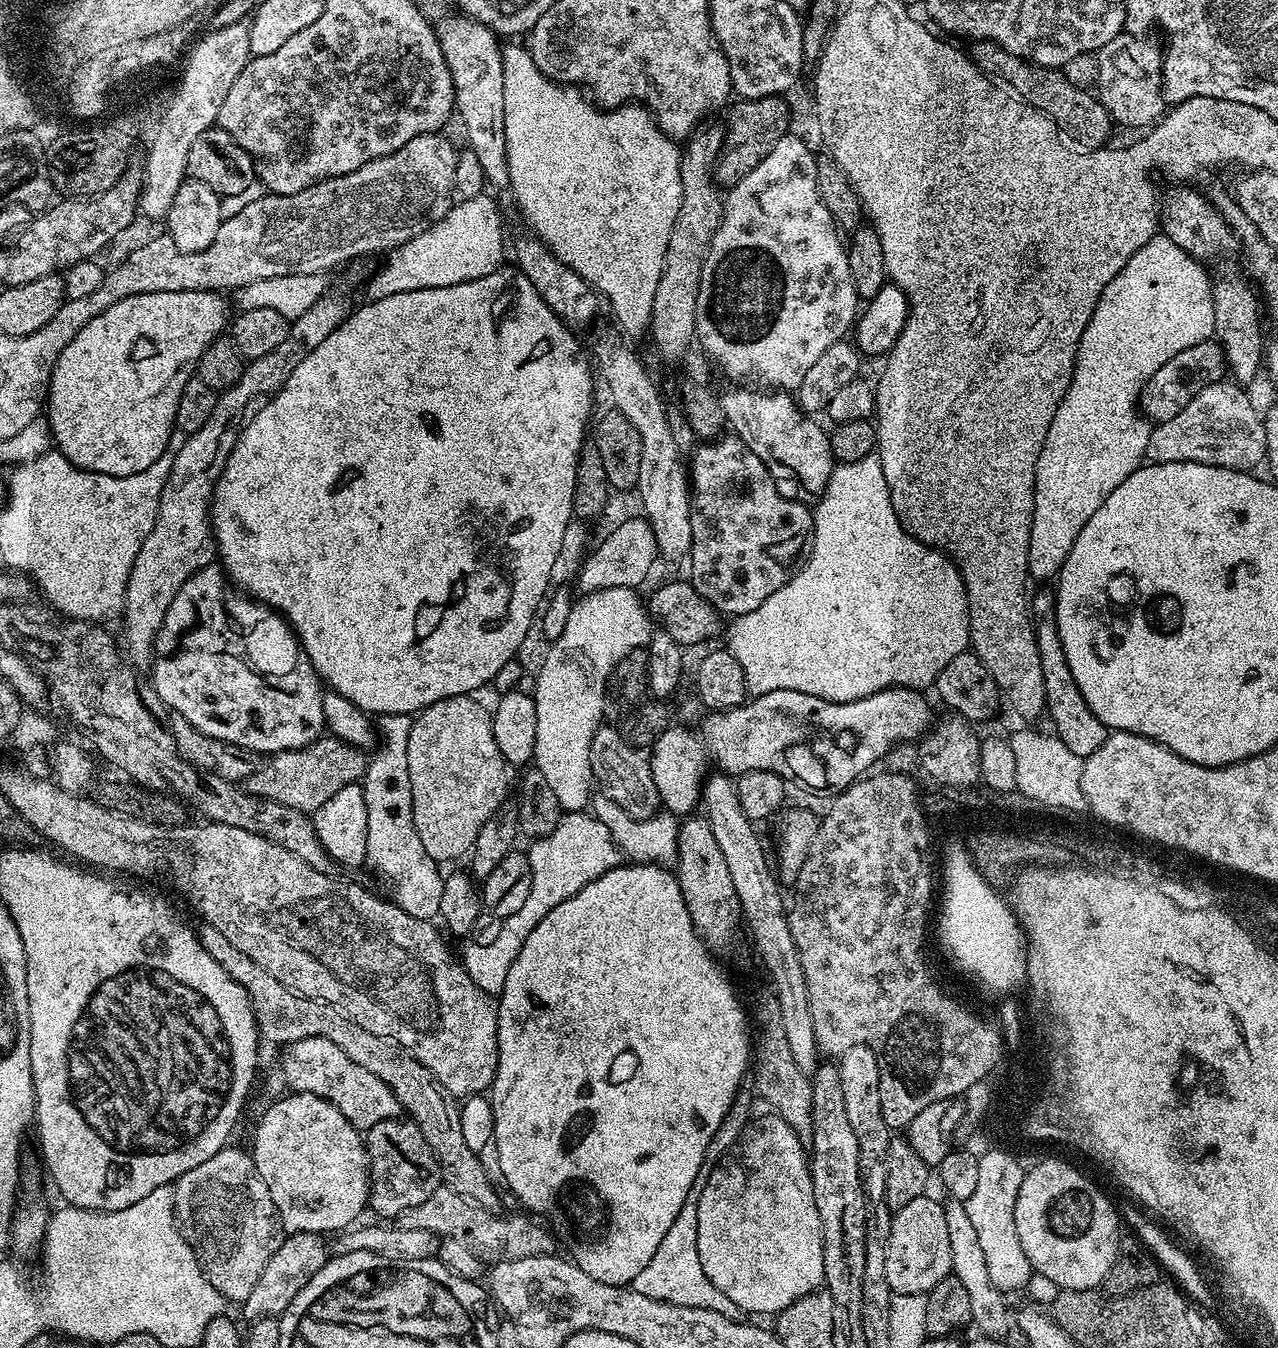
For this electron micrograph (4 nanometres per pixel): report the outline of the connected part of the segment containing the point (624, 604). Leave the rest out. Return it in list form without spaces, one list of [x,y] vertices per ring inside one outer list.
[[[635,588],[598,589],[596,592],[581,595],[572,605],[572,613],[570,614],[569,620],[566,622],[566,630],[562,630],[562,634],[557,640],[551,641],[549,648],[552,649],[545,654],[544,661],[540,664],[540,673],[536,676],[536,689],[534,689],[536,713],[538,714],[538,730],[536,731],[536,741],[534,742],[534,754],[532,755],[532,759],[534,761],[534,766],[542,774],[542,778],[546,778],[546,786],[550,786],[550,790],[554,790],[554,798],[558,798],[561,809],[567,814],[561,815],[558,826],[554,826],[554,830],[550,830],[550,834],[533,839],[531,843],[529,843],[532,845],[530,845],[529,848],[526,848],[526,855],[530,862],[530,874],[532,875],[530,878],[530,895],[526,897],[526,903],[524,903],[516,913],[503,917],[499,935],[494,938],[494,942],[490,942],[487,946],[482,946],[475,942],[468,942],[468,945],[464,948],[464,956],[462,955],[464,969],[470,974],[474,986],[478,986],[484,993],[493,998],[499,997],[500,991],[506,986],[506,974],[510,970],[510,966],[514,966],[514,958],[518,958],[518,950],[522,950],[522,942],[526,942],[526,938],[530,938],[530,930],[534,930],[534,926],[538,926],[538,922],[542,922],[542,918],[546,918],[546,914],[550,914],[550,910],[554,910],[554,906],[566,902],[566,898],[574,898],[574,894],[578,894],[578,890],[582,890],[582,886],[594,882],[594,878],[600,878],[602,874],[606,874],[610,870],[621,867],[621,850],[619,846],[615,844],[615,840],[611,837],[606,826],[604,826],[602,822],[599,821],[599,818],[594,816],[591,811],[576,811],[578,811],[579,808],[586,807],[587,809],[589,807],[590,797],[594,792],[594,777],[592,775],[592,767],[590,766],[590,742],[594,738],[596,729],[601,727],[602,721],[606,716],[606,689],[612,675],[612,670],[616,667],[616,663],[619,662],[622,657],[626,654],[630,654],[634,650],[643,649],[650,639],[650,627],[648,628],[649,621],[647,619],[645,619],[646,621],[640,620],[640,608],[642,612],[642,604],[641,601],[640,604],[636,601],[636,595],[638,595],[638,592]]]

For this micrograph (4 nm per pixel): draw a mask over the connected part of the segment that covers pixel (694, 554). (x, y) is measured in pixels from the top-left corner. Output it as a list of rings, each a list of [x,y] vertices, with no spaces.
[[[724,434],[715,442],[704,442],[699,445],[691,453],[690,459],[690,534],[692,535],[692,550],[690,553],[690,561],[692,560],[692,576],[690,582],[698,590],[698,594],[702,594],[702,598],[706,598],[706,602],[710,602],[716,607],[716,611],[728,618],[745,616],[750,614],[750,610],[758,610],[758,606],[762,606],[762,602],[766,602],[766,598],[770,598],[770,594],[774,594],[774,590],[778,590],[782,586],[788,584],[788,580],[796,575],[797,568],[800,567],[805,559],[806,553],[812,546],[812,518],[813,509],[808,508],[799,499],[791,500],[788,496],[780,493],[781,485],[772,479],[772,475],[766,470],[766,466],[758,458],[758,454],[754,454],[754,450],[747,448],[735,434]]]

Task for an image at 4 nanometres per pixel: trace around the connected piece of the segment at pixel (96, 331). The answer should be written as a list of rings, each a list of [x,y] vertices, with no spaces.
[[[202,290],[134,294],[130,298],[122,298],[122,302],[114,302],[114,306],[110,306],[110,310],[102,310],[102,314],[90,318],[90,322],[86,322],[86,326],[82,326],[82,330],[78,330],[78,334],[74,334],[70,346],[66,346],[66,350],[62,350],[62,354],[58,354],[58,362],[54,366],[50,378],[46,419],[48,428],[52,431],[52,444],[55,451],[61,452],[71,464],[82,470],[110,474],[111,476],[138,474],[142,470],[146,470],[146,466],[154,466],[154,462],[158,462],[158,458],[162,458],[162,454],[167,450],[170,434],[176,428],[178,398],[182,398],[182,390],[186,386],[186,382],[195,377],[198,362],[202,358],[202,354],[206,354],[206,346],[210,346],[210,342],[221,339],[223,332],[220,331],[223,328],[225,331],[229,327],[230,312],[227,312],[228,304],[222,297],[220,292],[203,292]]]

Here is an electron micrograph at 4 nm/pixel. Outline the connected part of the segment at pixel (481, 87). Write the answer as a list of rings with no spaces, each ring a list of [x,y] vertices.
[[[453,14],[448,16],[441,24],[438,24],[438,35],[440,37],[440,49],[446,58],[446,66],[452,75],[454,90],[456,91],[456,103],[454,105],[455,115],[460,116],[460,124],[464,127],[464,136],[467,147],[474,150],[479,164],[482,165],[482,174],[489,185],[502,190],[508,188],[510,176],[508,174],[508,159],[506,158],[506,110],[504,109],[504,95],[502,94],[502,51],[501,41],[496,33],[485,25],[479,24],[470,17]]]

